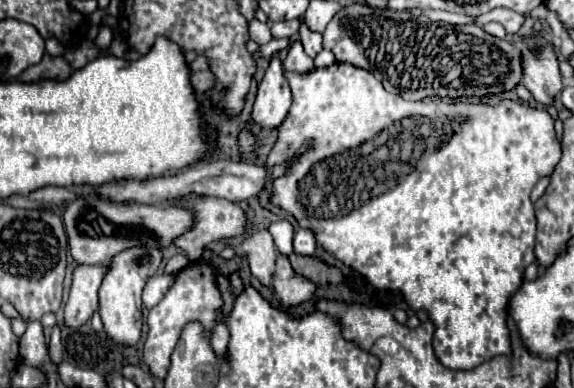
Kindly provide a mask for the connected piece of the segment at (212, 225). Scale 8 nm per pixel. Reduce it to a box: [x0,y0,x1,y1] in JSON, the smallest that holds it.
[176,199,246,261]

